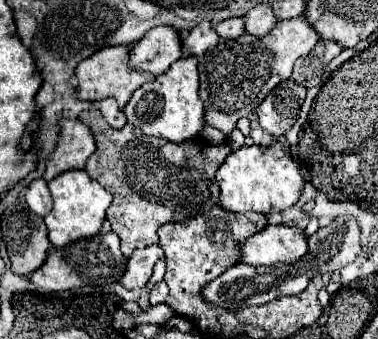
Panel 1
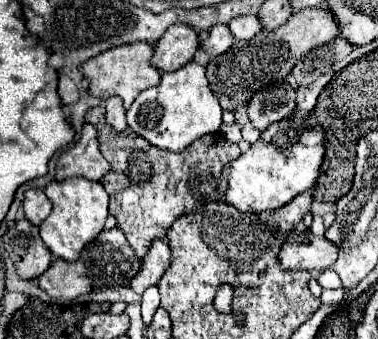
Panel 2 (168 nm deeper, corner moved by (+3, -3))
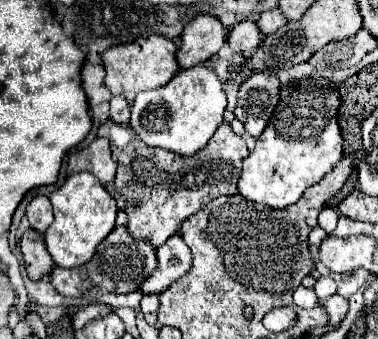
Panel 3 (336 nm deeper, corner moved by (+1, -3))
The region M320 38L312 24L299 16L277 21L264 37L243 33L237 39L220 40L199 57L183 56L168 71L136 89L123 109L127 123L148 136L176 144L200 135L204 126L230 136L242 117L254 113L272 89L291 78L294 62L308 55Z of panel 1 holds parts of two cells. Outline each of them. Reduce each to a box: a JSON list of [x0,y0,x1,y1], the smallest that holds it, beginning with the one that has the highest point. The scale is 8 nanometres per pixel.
[[197,16,320,136],[123,56,204,144]]

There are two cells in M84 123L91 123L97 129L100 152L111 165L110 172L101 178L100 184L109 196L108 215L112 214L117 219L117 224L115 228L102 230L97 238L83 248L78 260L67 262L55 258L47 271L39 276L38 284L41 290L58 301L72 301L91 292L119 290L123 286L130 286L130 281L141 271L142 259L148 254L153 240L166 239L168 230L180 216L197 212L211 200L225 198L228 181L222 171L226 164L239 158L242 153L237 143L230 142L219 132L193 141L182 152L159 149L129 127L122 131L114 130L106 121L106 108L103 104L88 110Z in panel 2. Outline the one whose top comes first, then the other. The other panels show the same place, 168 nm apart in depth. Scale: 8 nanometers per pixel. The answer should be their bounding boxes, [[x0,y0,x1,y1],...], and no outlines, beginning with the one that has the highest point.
[[84,104,242,259],[38,227,142,301]]

